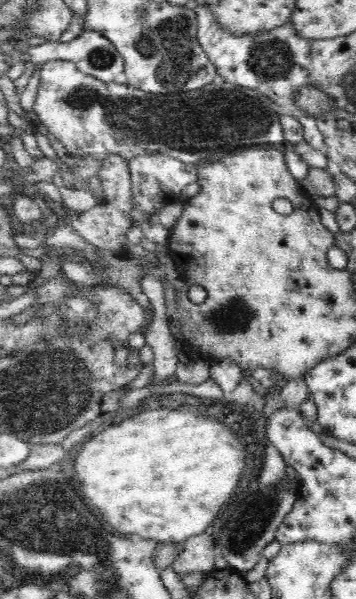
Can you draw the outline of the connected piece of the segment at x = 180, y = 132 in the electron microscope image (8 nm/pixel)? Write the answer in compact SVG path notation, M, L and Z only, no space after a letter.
M61 59L49 60L43 63L39 69L39 89L34 101L32 111L39 121L47 128L47 131L63 144L63 147L68 152L68 158L95 158L101 162L108 156L119 156L127 161L133 160L135 157L144 154L163 153L169 157L177 158L183 163L191 163L197 165L206 165L224 159L226 156L231 156L237 151L245 151L252 147L280 147L284 148L284 133L278 117L279 112L275 109L275 103L266 95L259 93L256 89L247 89L232 83L227 83L223 77L218 75L213 83L204 85L197 91L189 91L189 93L181 93L181 95L159 95L147 93L146 91L129 86L127 83L105 83L91 75L87 75L77 69L77 66L72 61L63 61Z

